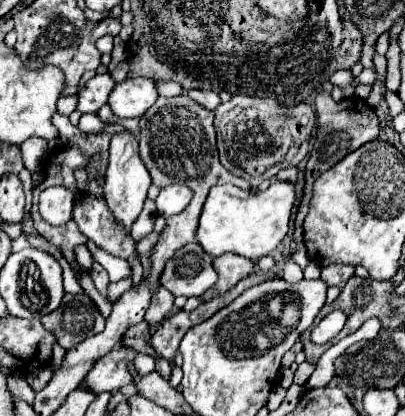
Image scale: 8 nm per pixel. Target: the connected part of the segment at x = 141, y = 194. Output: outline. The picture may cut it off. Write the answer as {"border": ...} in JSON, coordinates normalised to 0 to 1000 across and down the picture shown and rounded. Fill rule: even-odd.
{"border":[[[316,313],[281,322],[272,337],[272,380],[267,380],[267,404],[257,423],[257,462],[262,462],[267,500],[277,505],[281,524],[316,548],[316,558],[321,558],[321,538],[351,510],[370,442],[375,442],[370,418],[341,370],[341,337],[331,332],[331,322]]]}

